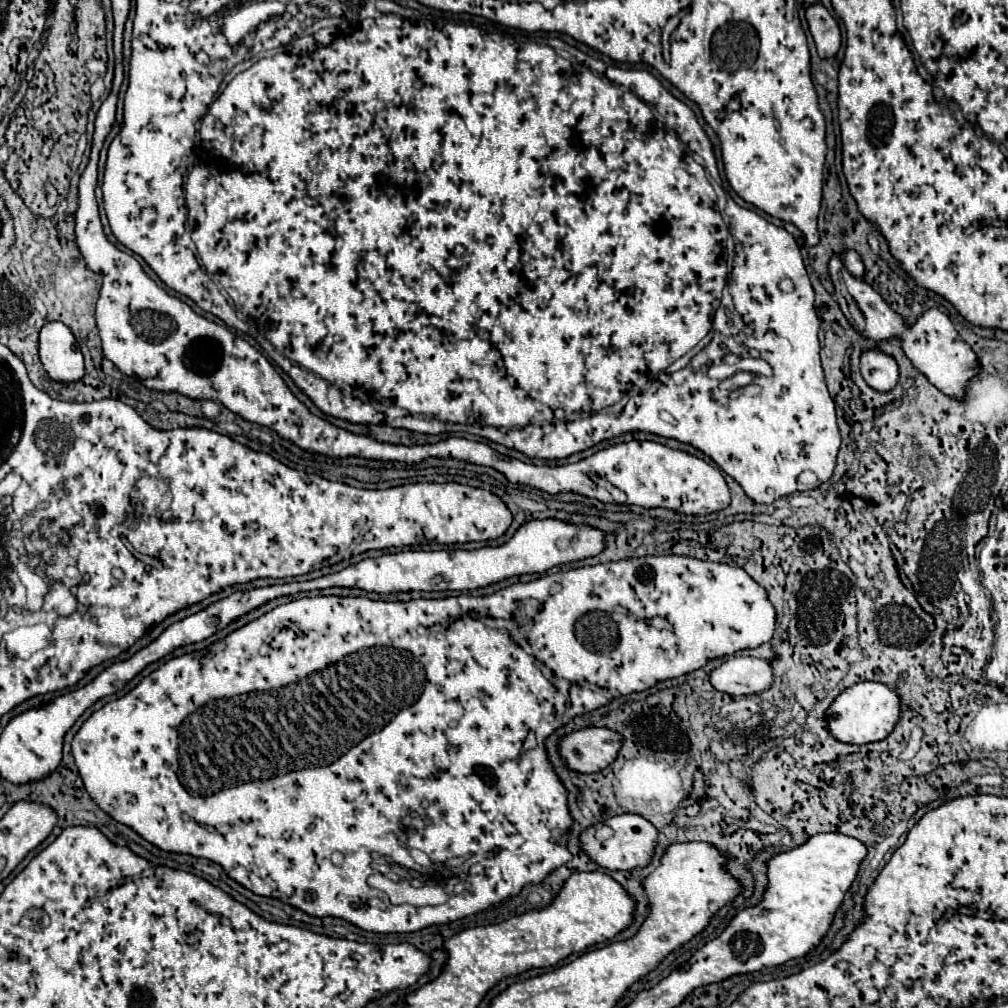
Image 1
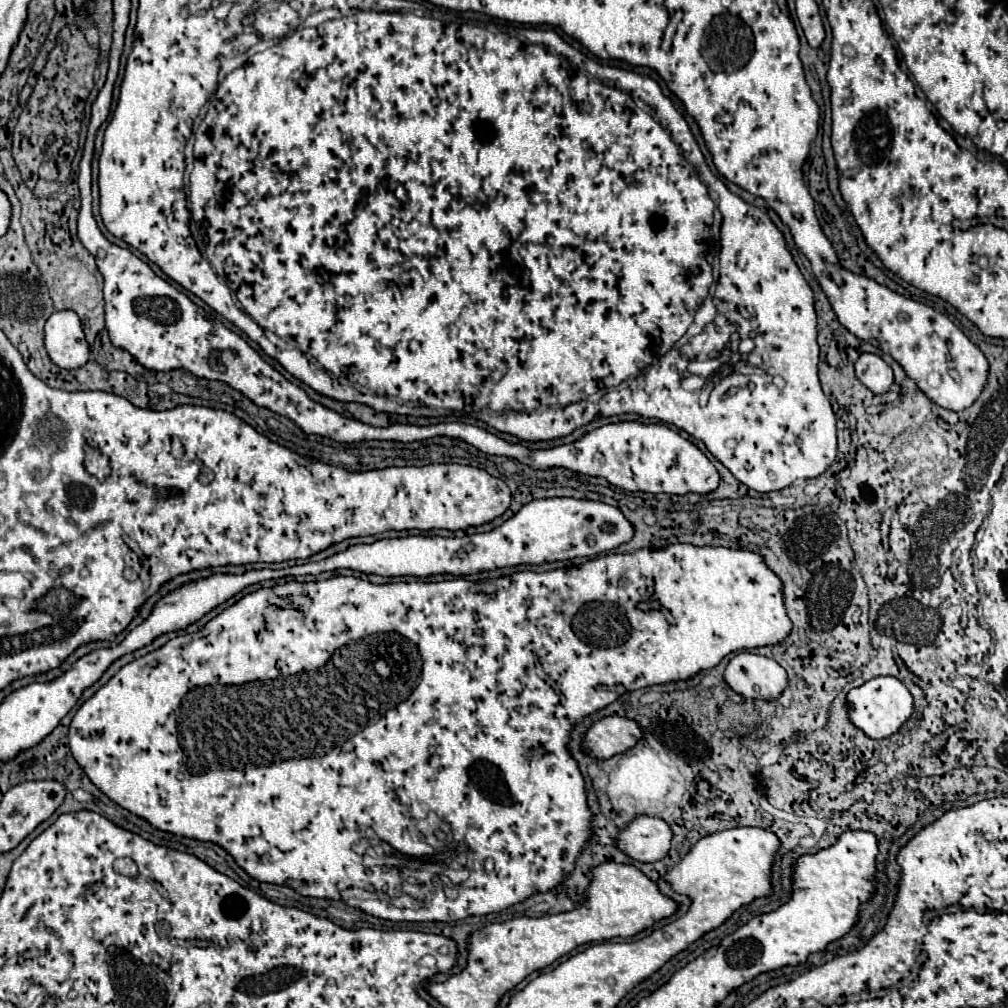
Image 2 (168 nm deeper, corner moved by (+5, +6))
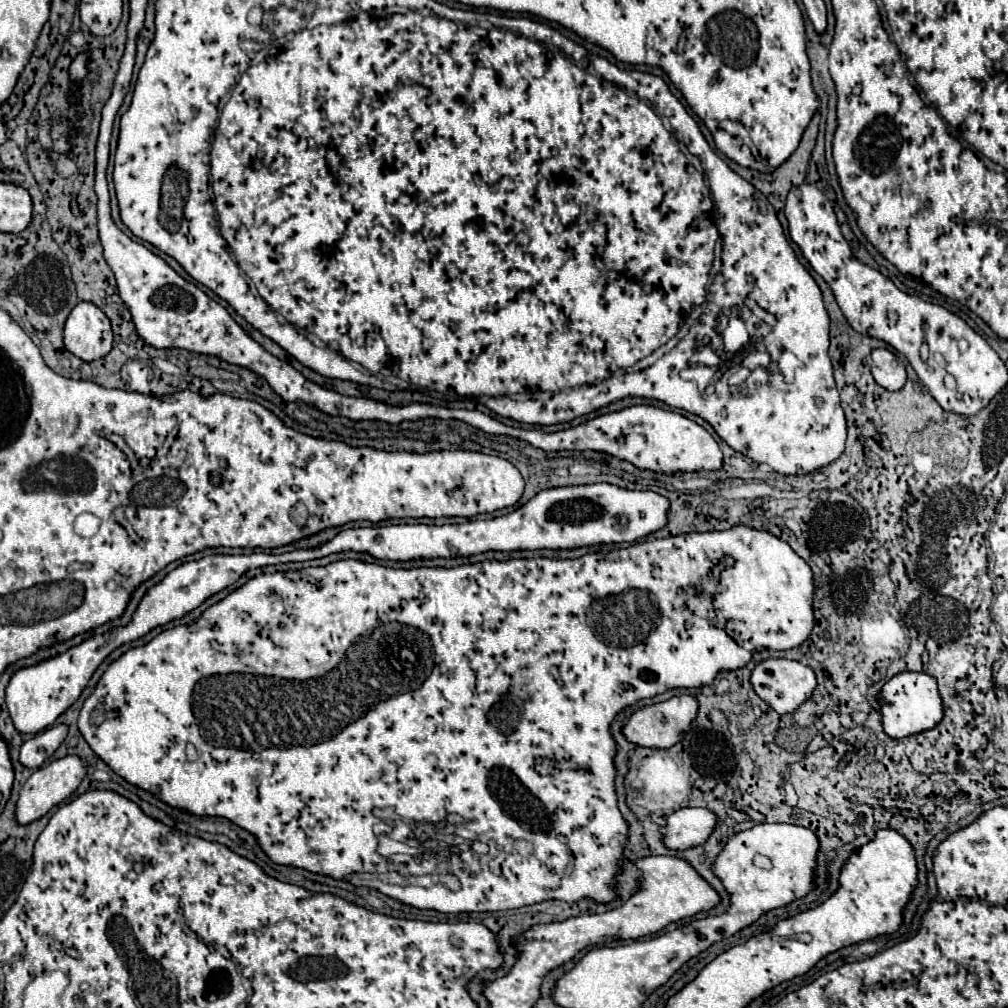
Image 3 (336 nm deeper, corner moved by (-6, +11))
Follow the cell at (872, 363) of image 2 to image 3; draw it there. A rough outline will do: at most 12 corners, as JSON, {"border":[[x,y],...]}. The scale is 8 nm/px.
{"border":[[874,349],[870,369],[878,385],[898,391],[904,363],[888,349]]}

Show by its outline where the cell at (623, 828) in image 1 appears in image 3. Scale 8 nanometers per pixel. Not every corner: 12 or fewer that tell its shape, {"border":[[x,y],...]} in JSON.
{"border":[[684,807],[666,819],[666,849],[702,845],[716,815]]}

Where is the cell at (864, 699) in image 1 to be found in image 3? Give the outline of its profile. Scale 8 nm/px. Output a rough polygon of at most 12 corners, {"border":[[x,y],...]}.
{"border":[[904,671],[878,693],[896,739],[942,719],[936,679]]}

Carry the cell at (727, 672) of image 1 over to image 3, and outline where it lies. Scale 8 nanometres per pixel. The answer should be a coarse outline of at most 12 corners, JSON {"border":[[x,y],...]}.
{"border":[[786,657],[752,669],[756,695],[790,713],[812,695],[816,675]]}

